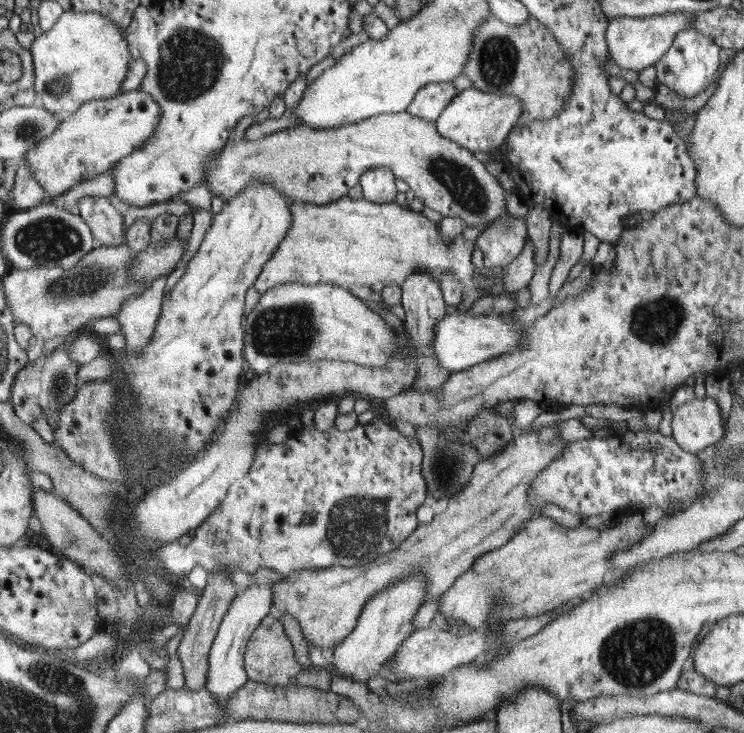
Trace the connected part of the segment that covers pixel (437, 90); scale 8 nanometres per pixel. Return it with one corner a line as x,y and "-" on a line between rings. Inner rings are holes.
450,81
426,83
408,105
407,112
424,120
435,121
458,94
460,90

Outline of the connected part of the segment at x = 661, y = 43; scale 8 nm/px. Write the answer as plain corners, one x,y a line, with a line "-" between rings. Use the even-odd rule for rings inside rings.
666,12
665,14
634,17
614,18
608,22
607,44
610,60
626,70
644,70
655,65
667,54
675,42
676,36
684,29
692,28
694,13

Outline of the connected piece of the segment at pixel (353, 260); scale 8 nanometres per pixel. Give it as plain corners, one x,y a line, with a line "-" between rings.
348,196
339,199
334,203
326,205
310,205
308,202
292,202
290,204
292,227
288,230
286,238
276,247
272,253
272,258
264,263
264,268
254,288
259,295
264,295
270,288
289,284
290,282
300,282
308,286
316,284
332,284
338,287
349,288
352,285
361,287
373,287
374,284
382,284
386,287
394,283
401,286
408,276
411,276
416,269
426,269
435,276
435,281
439,282
439,276
444,271
452,271
456,274
464,287
471,287
473,278
477,278
477,290
487,291
494,285
500,286
503,278
494,278
488,268
478,268
472,263
472,252
476,248
476,242
466,240
462,233
456,236
450,244
444,242
442,234
438,232
439,222
426,219
421,212
414,212
401,208
394,201
385,204
375,204
365,199
352,200

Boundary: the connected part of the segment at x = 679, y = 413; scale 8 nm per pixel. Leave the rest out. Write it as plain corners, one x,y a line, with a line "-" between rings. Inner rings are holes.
708,395
704,399
693,397
691,401
674,408
673,416
672,437
680,448
687,450
689,453
697,455
700,450
718,442
724,434
721,409
717,401

